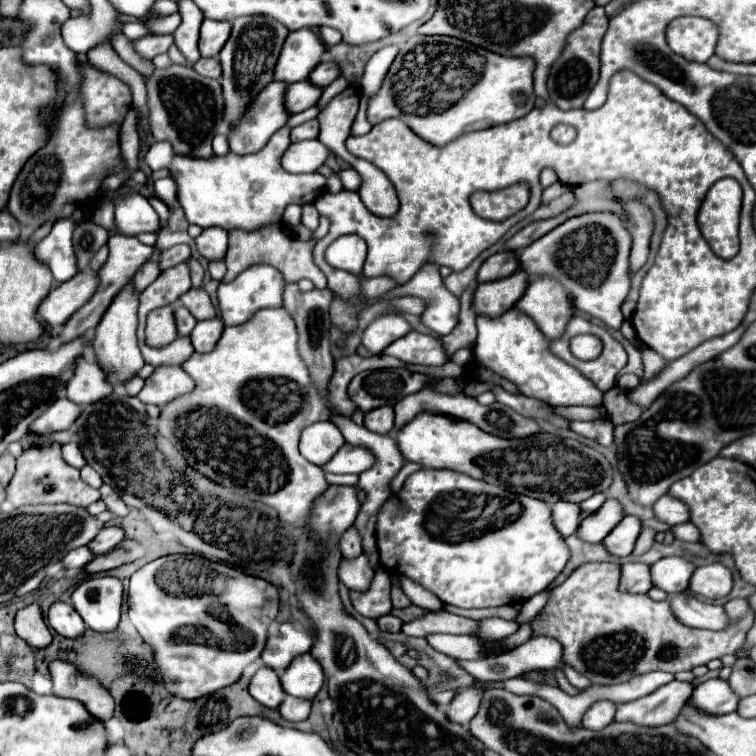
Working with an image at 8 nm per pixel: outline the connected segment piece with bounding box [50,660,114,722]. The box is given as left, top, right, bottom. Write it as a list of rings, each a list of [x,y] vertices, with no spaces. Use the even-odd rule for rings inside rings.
[[[54,660],[50,664],[50,674],[54,680],[54,694],[60,698],[74,698],[86,706],[86,710],[98,720],[106,722],[114,714],[114,700],[108,690],[100,688],[98,680],[92,680],[78,672],[68,662]]]

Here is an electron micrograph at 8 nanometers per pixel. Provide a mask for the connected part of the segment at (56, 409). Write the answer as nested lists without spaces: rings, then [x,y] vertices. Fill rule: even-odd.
[[[60,398],[54,404],[50,404],[50,408],[44,412],[44,416],[34,420],[34,424],[30,426],[30,432],[52,434],[52,432],[68,430],[74,424],[74,420],[78,418],[78,414],[80,414],[80,408],[74,402]]]

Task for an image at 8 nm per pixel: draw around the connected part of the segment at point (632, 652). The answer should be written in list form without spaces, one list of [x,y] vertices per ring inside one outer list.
[[[590,562],[576,568],[564,584],[556,586],[550,594],[544,610],[532,620],[534,636],[546,634],[556,638],[564,646],[564,664],[574,666],[580,674],[588,676],[592,684],[620,684],[630,680],[636,674],[646,674],[652,670],[664,670],[676,674],[680,670],[692,670],[694,666],[708,664],[712,658],[722,658],[726,654],[736,654],[746,644],[746,634],[754,624],[754,610],[750,608],[746,598],[736,598],[726,604],[726,612],[730,616],[730,626],[722,632],[714,630],[696,630],[680,624],[670,604],[656,602],[648,594],[630,594],[620,592],[620,564],[612,562]]]

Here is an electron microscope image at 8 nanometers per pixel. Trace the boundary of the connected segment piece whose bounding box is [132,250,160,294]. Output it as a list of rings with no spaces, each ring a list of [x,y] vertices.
[[[156,250],[156,254],[152,256],[152,260],[148,260],[142,268],[140,268],[140,272],[134,276],[134,286],[138,288],[136,290],[136,294],[140,294],[140,292],[144,292],[156,278],[158,278],[158,274],[160,274],[160,270],[158,270],[158,258],[160,258],[160,250]]]

